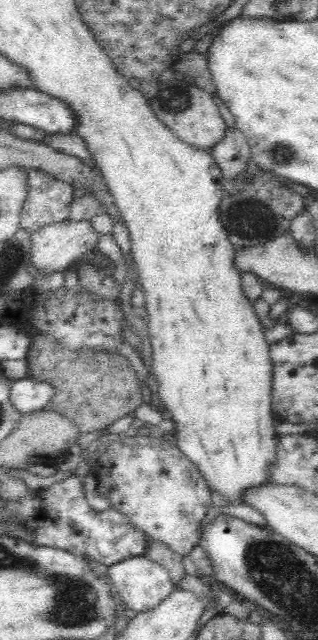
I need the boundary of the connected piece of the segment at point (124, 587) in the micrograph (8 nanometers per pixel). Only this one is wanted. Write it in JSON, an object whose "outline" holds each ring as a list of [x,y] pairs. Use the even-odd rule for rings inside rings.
{"outline":[[[147,556],[110,565],[108,574],[122,604],[138,613],[152,610],[176,588],[168,571]]]}

